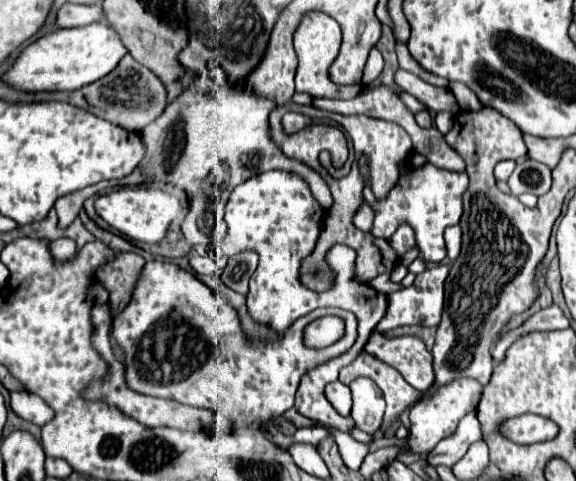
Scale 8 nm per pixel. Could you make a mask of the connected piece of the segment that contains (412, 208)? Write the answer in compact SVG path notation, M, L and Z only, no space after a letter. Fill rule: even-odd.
M423 166L423 168L413 170L413 174L409 174L409 178L405 178L405 182L399 180L395 184L395 188L389 190L385 200L375 198L367 183L363 189L363 198L375 212L371 234L377 238L389 240L399 224L407 224L415 232L417 246L423 254L423 260L441 262L447 256L443 230L447 226L459 224L459 218L463 214L461 196L467 190L467 182L469 182L469 178L465 172L459 174L459 172L449 172L449 170L441 170L435 166Z

